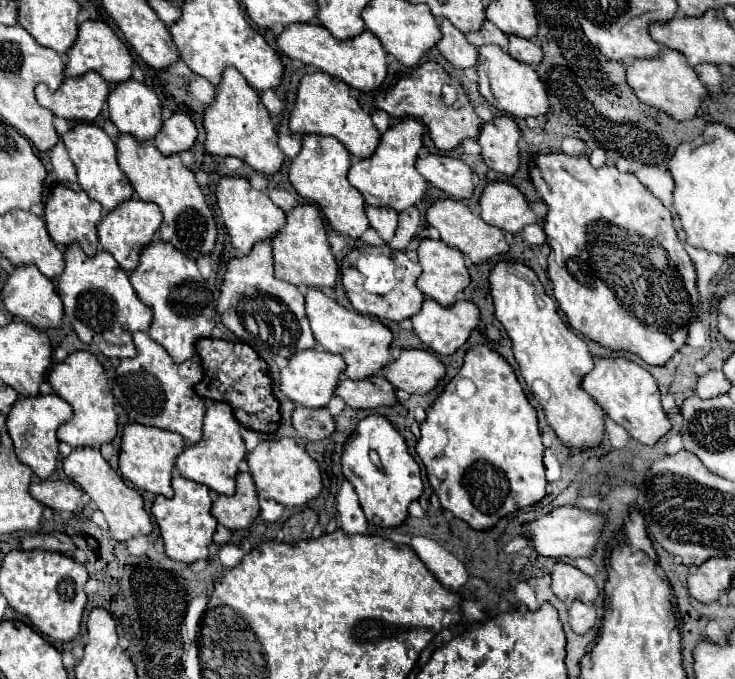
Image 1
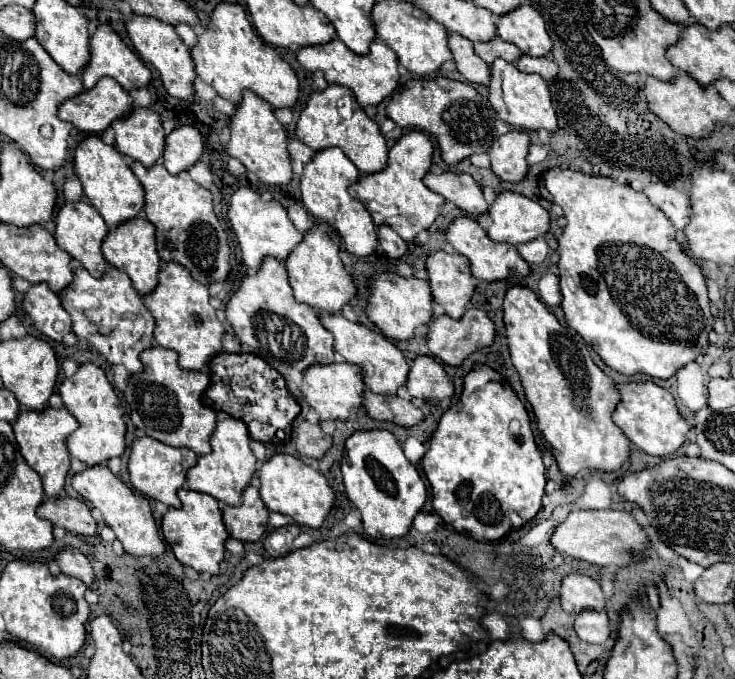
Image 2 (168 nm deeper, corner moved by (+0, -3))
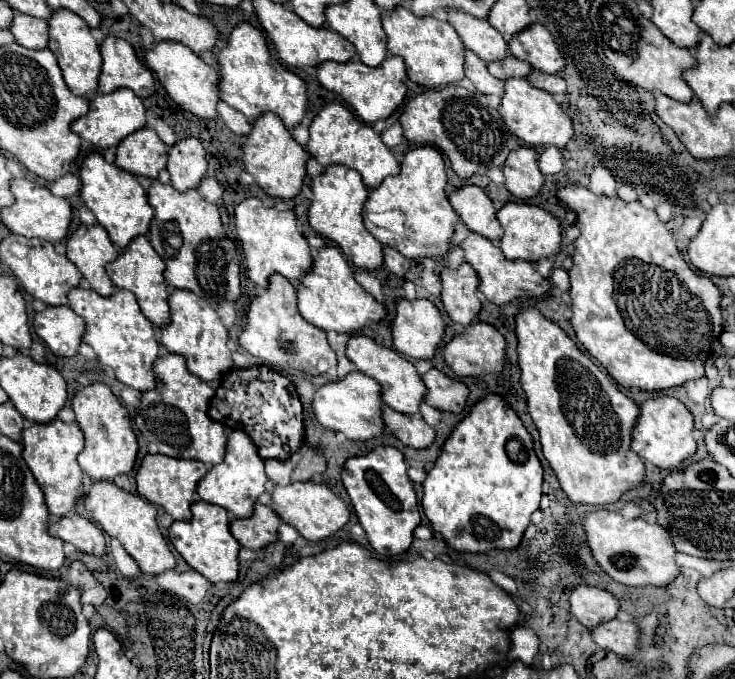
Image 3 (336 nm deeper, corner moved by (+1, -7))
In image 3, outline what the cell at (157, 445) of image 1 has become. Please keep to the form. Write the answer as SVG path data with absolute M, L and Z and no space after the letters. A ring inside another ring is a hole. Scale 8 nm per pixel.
M145 454L139 470L137 470L137 494L151 504L161 506L167 510L173 520L189 520L191 518L191 502L193 502L193 492L197 482L205 476L207 464L197 462L197 460L181 460L181 458L169 458L163 454Z

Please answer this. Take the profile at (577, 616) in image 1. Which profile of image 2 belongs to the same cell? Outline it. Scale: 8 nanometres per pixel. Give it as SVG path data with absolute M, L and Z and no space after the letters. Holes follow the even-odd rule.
M586 610L584 614L576 616L574 622L576 634L590 644L604 644L610 638L610 620L606 612L590 612Z

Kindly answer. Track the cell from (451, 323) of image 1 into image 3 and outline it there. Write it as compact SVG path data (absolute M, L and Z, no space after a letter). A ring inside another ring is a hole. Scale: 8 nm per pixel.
M473 322L463 334L453 336L443 346L443 360L457 376L483 376L489 372L499 372L505 364L505 338L485 322Z

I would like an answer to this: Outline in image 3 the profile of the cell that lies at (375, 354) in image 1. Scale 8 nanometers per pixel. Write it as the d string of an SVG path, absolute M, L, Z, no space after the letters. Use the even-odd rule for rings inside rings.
M353 334L347 340L345 346L345 356L357 366L357 370L361 370L363 374L367 374L369 378L377 380L381 384L381 396L383 396L383 404L387 404L389 408L403 412L403 414L417 414L419 412L419 402L425 394L425 386L415 370L415 366L411 362L407 362L399 352L375 342L369 336L363 334Z

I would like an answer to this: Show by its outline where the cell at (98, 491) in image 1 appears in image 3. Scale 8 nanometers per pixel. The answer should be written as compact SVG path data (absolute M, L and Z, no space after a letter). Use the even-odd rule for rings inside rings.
M93 482L91 490L85 492L83 496L83 504L85 504L89 518L103 532L117 538L121 546L135 558L135 562L139 564L143 572L157 576L175 566L175 556L171 554L163 534L157 528L157 520L155 520L157 508L151 502L117 488L113 482Z

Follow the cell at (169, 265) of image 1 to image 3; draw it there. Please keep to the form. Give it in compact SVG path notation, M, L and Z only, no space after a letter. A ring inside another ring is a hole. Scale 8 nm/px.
M173 290L167 302L171 308L171 318L169 324L159 330L161 344L167 348L167 352L181 354L187 360L187 370L191 374L203 378L205 382L217 382L225 372L233 368L231 350L227 348L227 328L219 320L213 306L189 290Z

